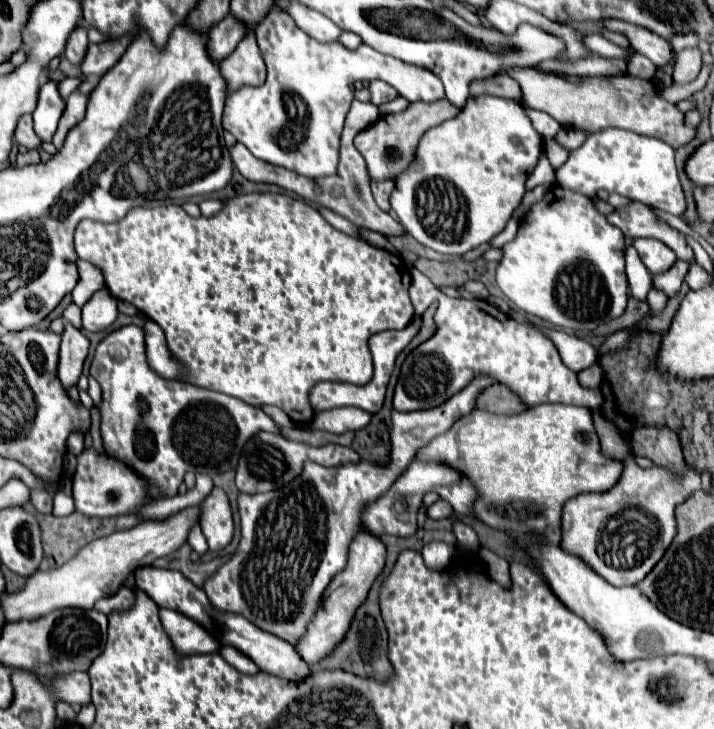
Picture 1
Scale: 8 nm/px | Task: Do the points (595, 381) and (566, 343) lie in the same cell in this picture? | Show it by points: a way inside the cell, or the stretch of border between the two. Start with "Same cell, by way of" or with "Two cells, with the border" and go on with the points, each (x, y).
Two cells, with the border (578, 373), (591, 367), (599, 359)

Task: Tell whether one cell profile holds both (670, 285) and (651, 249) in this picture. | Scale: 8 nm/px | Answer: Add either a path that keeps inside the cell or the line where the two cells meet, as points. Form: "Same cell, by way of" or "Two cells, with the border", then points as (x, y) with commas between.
Two cells, with the border (653, 275), (661, 274), (661, 272), (666, 272), (667, 270), (669, 270), (669, 268), (671, 268), (671, 266), (673, 266), (673, 264), (678, 259)

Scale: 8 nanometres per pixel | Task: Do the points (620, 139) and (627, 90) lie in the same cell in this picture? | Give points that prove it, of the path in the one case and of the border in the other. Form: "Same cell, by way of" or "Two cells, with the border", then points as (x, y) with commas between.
Two cells, with the border (588, 134), (596, 134), (612, 127), (620, 128), (663, 140), (663, 142), (672, 146), (675, 150)

